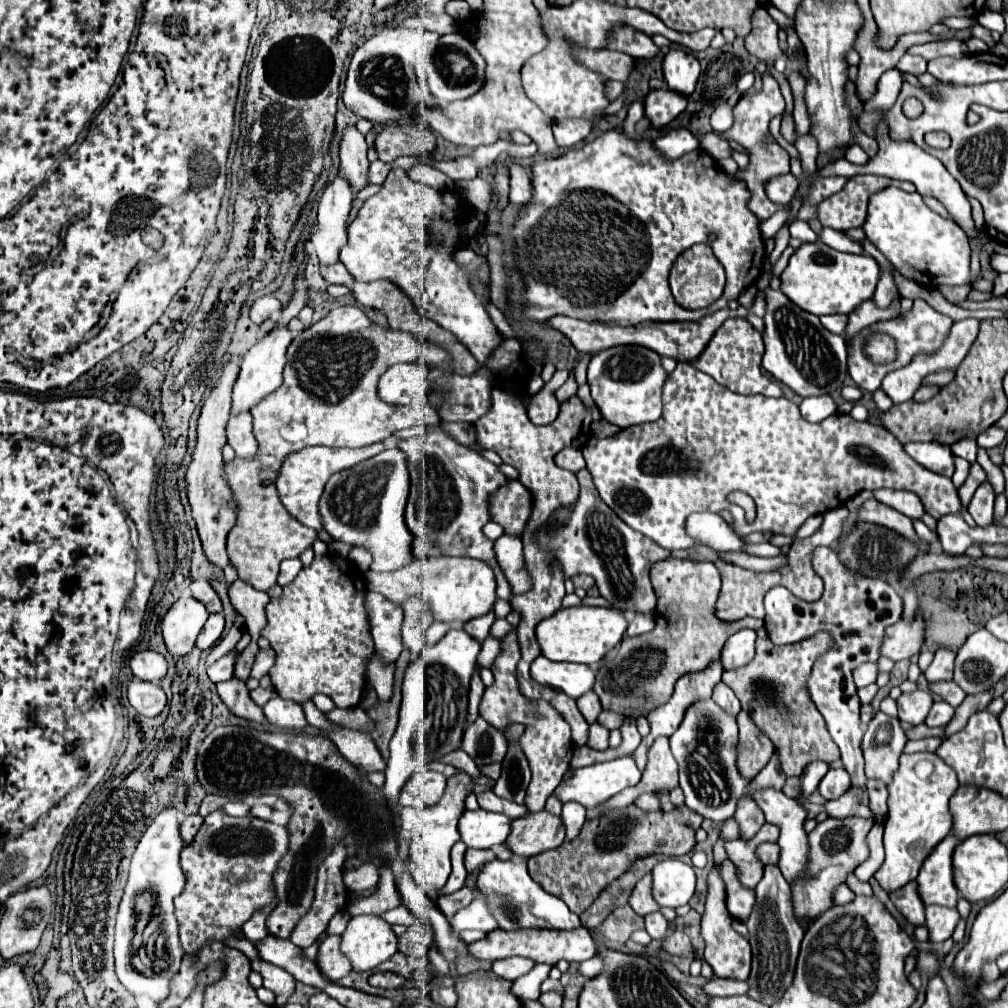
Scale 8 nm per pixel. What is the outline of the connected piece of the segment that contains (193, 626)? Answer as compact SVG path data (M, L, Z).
M191 595L181 597L169 609L169 613L163 619L163 637L165 637L167 651L175 659L187 655L193 649L197 635L203 629L207 617L209 615L203 603L195 603Z

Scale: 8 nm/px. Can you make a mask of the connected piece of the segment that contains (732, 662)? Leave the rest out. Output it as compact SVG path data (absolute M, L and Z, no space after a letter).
M741 629L727 639L719 659L723 661L723 667L731 671L731 669L747 665L753 659L753 655L755 655L755 631Z

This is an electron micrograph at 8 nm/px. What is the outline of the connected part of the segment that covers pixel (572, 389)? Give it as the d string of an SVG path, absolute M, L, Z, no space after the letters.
M570 371L570 376L568 380L555 392L555 396L557 397L559 403L563 403L571 396L575 395L578 390L578 385L576 383L574 374Z

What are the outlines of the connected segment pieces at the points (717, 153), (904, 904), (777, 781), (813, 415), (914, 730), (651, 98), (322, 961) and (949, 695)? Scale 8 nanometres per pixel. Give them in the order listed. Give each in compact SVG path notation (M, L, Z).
M707 133L705 137L703 137L703 141L701 141L701 147L703 147L703 151L707 151L711 157L715 157L715 159L725 159L725 157L731 157L731 149L729 149L729 143L727 141L723 141L719 135L715 135L715 133Z
M907 883L907 887L901 887L899 891L893 891L891 895L893 905L901 911L901 915L911 925L923 925L925 919L925 905L921 903L917 895L917 883Z
M773 753L773 757L769 759L769 763L759 771L759 775L753 779L753 787L755 789L763 789L763 787L775 787L781 789L785 783L785 773L781 771L781 763L779 763L779 755Z
M829 395L805 397L803 403L799 405L799 409L801 409L801 415L811 423L819 423L819 421L827 419L829 415L837 413L837 405Z
M925 723L917 725L917 727L911 727L905 731L907 733L907 739L923 739L923 737L941 737L943 735L943 727L941 729L931 729L927 727Z
M653 89L645 97L645 117L655 129L669 125L687 105L687 97L669 91L669 89Z
M337 935L323 939L315 963L317 963L319 971L323 973L323 977L333 983L351 973L351 967L347 967L347 959L343 959L343 953L339 951L339 937Z
M937 681L937 683L929 683L929 691L939 695L943 701L947 701L951 707L959 707L961 701L965 699L963 691L959 691L959 685L955 685L953 681Z

